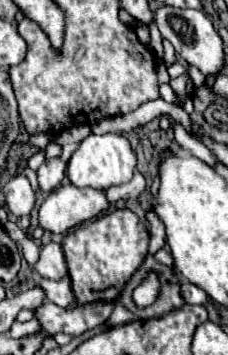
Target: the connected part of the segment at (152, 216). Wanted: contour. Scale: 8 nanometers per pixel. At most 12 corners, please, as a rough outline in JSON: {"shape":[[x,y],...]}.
{"shape":[[154,208],[146,212],[150,254],[164,246],[164,224]]}

